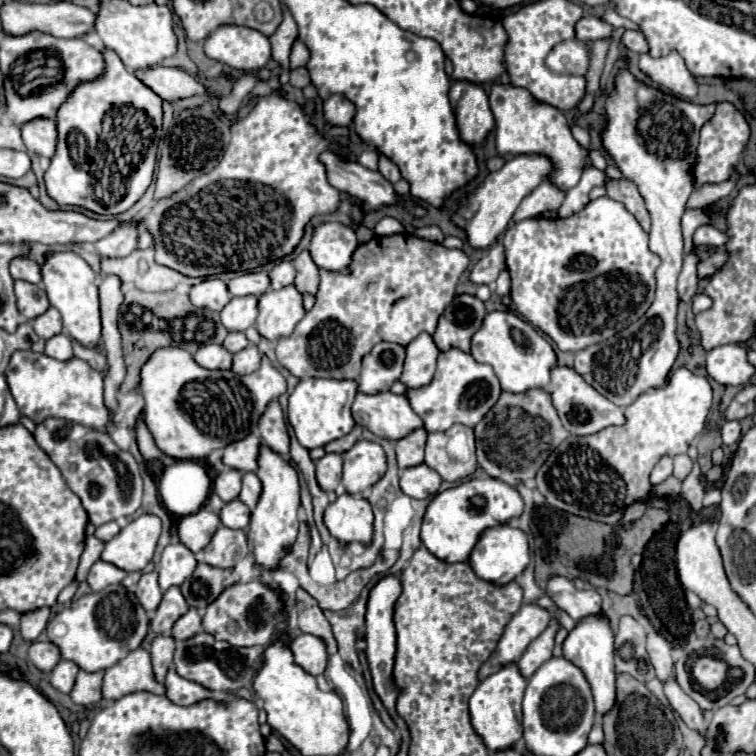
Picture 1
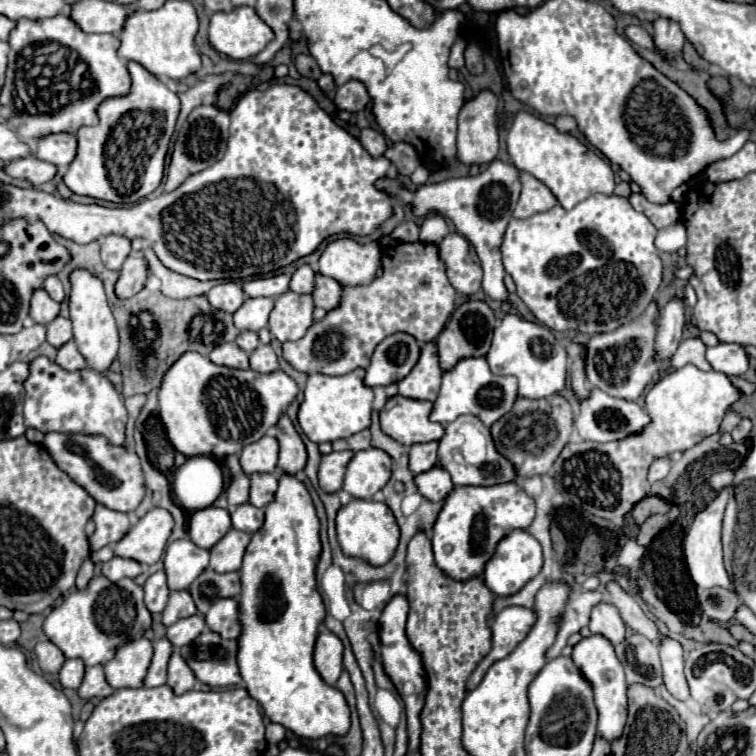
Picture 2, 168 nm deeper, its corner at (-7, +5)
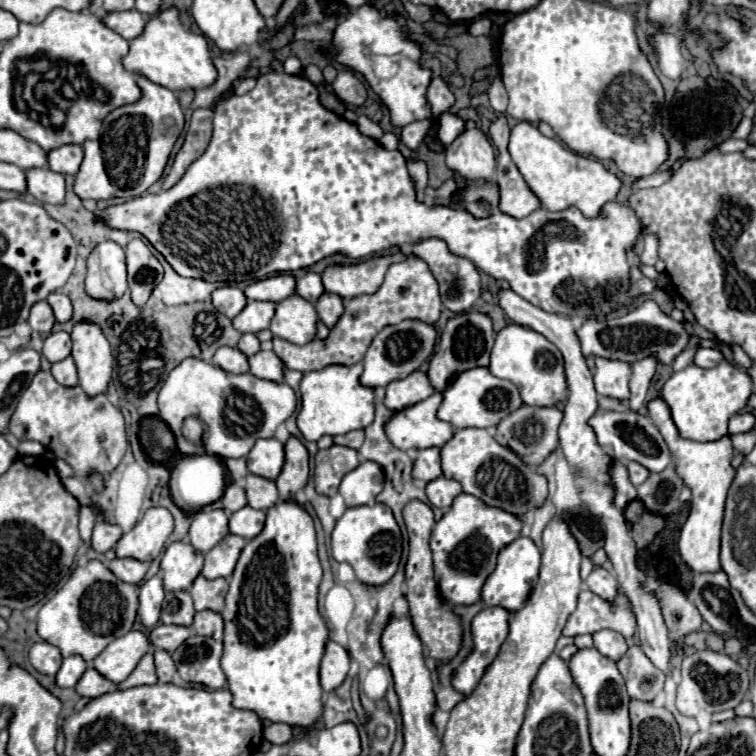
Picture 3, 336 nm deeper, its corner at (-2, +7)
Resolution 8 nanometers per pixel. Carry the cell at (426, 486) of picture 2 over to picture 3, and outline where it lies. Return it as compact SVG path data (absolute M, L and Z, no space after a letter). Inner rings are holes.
M440 477L440 479L426 485L426 495L428 495L430 503L440 509L448 509L452 505L454 497L458 497L460 493L462 493L460 483L446 479L446 477Z

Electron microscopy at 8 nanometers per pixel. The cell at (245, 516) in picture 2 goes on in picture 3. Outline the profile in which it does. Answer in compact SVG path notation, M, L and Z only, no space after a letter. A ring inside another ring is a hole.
M246 505L244 509L230 515L230 533L250 541L264 529L264 521L266 521L264 511L258 511Z

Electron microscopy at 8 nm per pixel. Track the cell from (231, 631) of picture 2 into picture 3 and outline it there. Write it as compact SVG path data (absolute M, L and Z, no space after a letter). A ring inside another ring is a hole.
M200 611L200 613L194 615L192 629L194 629L196 635L216 637L216 641L220 641L222 639L222 631L224 631L224 621L214 611Z

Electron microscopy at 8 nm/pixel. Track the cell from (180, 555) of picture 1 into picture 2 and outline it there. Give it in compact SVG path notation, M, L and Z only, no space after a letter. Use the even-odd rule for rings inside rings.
M191 539L173 541L165 553L165 573L171 591L187 589L209 565L209 551L199 549Z

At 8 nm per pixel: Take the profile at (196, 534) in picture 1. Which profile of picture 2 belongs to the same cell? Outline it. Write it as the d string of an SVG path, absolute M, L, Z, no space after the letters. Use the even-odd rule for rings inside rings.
M215 505L205 507L205 511L195 511L189 519L189 537L201 549L211 549L229 529L229 511Z

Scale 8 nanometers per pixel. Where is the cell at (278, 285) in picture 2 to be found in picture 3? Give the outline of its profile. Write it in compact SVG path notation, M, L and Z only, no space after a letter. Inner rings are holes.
M274 275L262 281L256 281L244 289L250 301L272 301L280 303L286 297L296 293L296 279L292 275Z

